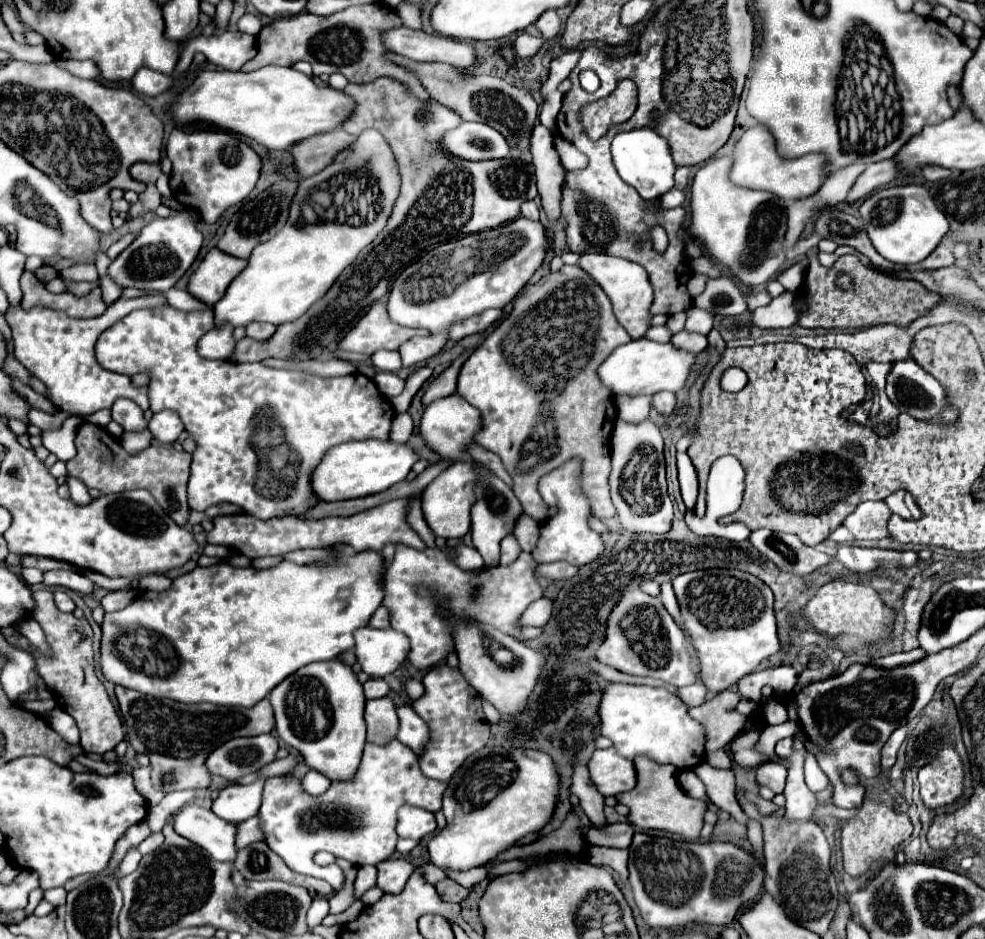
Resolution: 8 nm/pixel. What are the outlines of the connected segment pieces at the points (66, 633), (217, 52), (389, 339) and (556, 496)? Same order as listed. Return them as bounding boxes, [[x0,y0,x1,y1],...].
[[30,591,122,753],[176,31,256,75],[338,301,428,357],[532,459,604,567]]

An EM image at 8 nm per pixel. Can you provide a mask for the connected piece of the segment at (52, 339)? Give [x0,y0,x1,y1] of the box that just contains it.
[4,295,166,417]

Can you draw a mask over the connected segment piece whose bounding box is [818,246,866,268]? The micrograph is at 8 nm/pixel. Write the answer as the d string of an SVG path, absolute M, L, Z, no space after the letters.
M839 246L833 253L824 253L819 252L818 254L818 260L820 263L830 268L833 266L833 264L843 255L845 254L853 254L856 257L858 257L863 264L865 265L865 258L863 255L861 255L856 249L850 247L850 246Z

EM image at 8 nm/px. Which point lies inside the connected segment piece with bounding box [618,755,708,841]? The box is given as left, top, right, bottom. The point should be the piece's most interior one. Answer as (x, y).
(657, 802)

